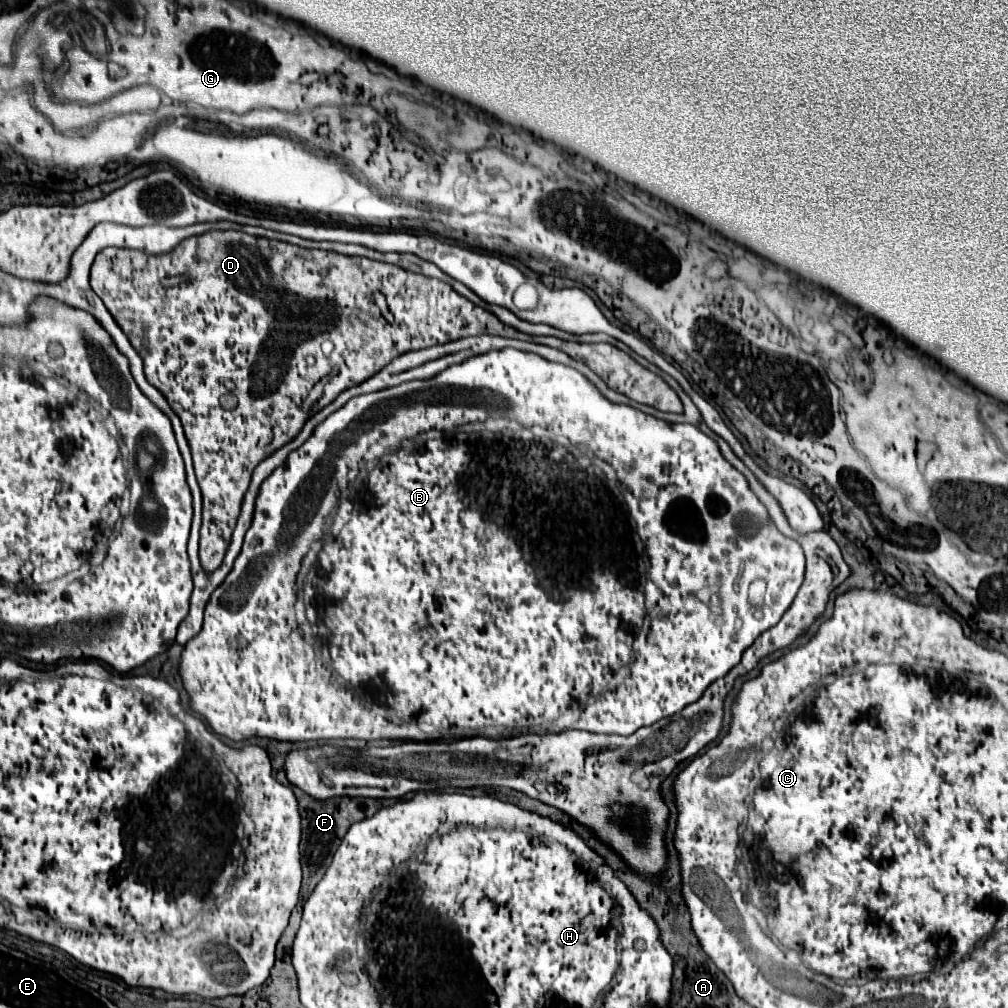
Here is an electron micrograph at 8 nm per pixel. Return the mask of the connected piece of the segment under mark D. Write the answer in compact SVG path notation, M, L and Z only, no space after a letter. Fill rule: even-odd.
M241 231L201 233L181 241L171 253L161 255L107 247L95 257L91 267L91 287L143 357L147 381L167 397L171 409L183 423L197 483L203 493L199 559L205 573L213 573L225 557L243 495L257 463L291 441L303 423L313 413L329 405L341 391L363 383L401 353L481 333L515 337L567 351L573 359L583 361L599 373L613 391L619 391L637 403L669 413L683 411L677 393L657 373L645 369L629 353L609 343L585 345L565 343L557 337L531 337L501 323L493 313L473 305L443 281L365 257L303 249L275 239L245 235ZM167 277L183 277L183 281L177 285L163 285L161 281ZM375 293L385 297L391 313L389 317L377 307L373 299ZM323 341L333 343L333 351L329 355L321 351ZM307 355L315 357L315 365L305 363ZM227 379L235 383L233 393L239 399L235 409L223 409L219 403L221 395L227 391Z

